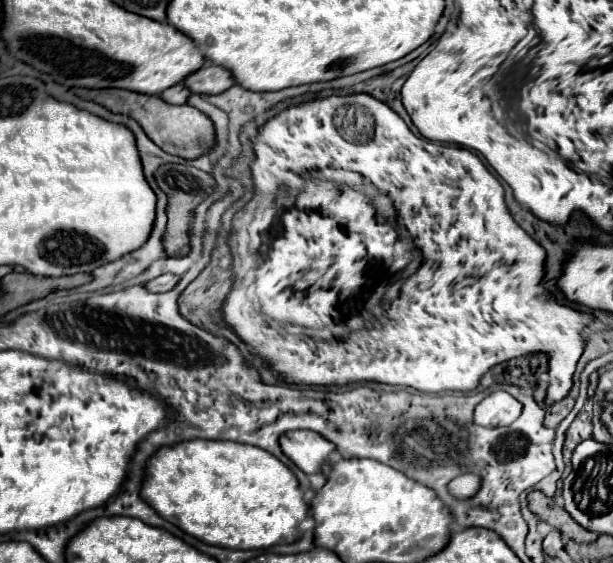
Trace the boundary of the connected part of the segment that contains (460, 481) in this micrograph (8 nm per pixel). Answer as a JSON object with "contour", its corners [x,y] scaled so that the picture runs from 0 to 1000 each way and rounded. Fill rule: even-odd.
{"contour":[[[754,842],[734,856],[734,874],[747,885],[767,885],[780,874],[783,849],[777,842]]]}

